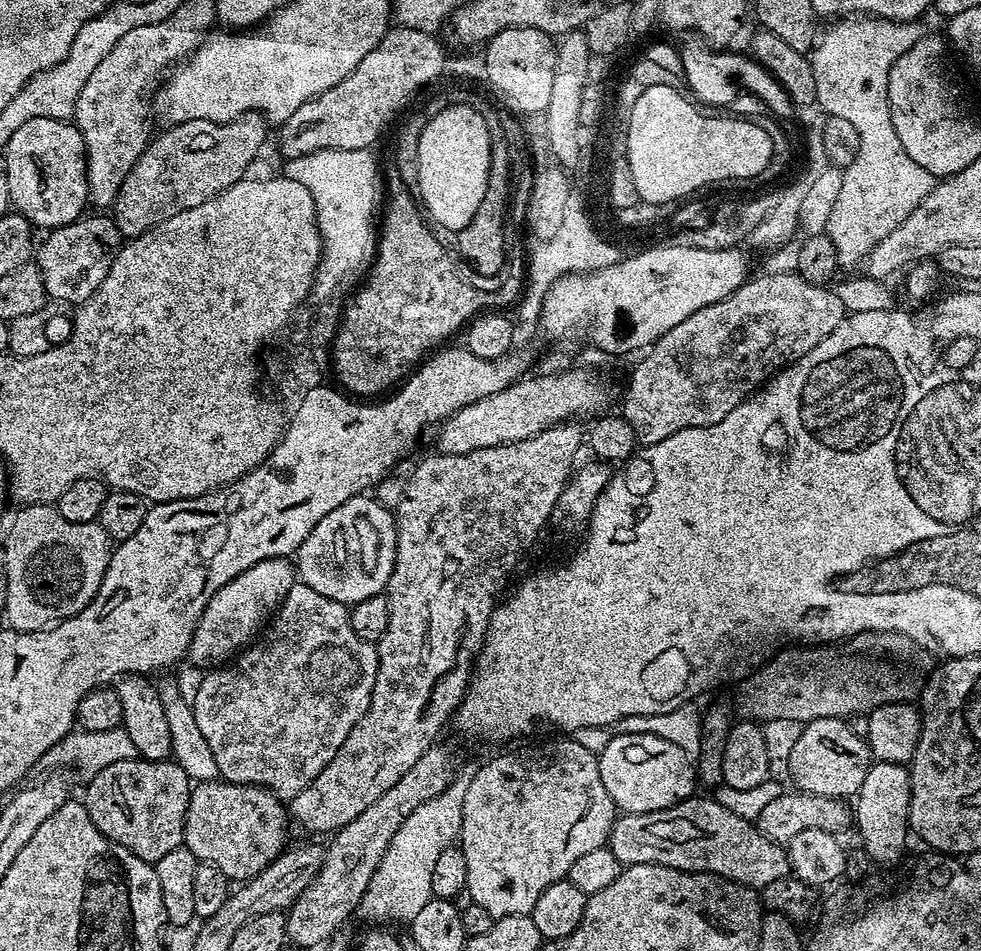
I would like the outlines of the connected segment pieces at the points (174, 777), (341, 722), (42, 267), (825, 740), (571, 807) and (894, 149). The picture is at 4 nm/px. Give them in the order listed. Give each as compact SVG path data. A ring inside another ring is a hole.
M137 758L114 762L114 766L106 766L106 770L91 777L87 784L82 803L94 826L98 826L108 840L126 846L130 854L155 865L157 860L170 854L170 850L183 845L186 810L194 784L175 760Z
M297 583L286 594L286 598L277 608L275 616L270 623L263 629L262 635L251 646L243 649L231 662L203 673L200 685L196 688L196 697L191 697L190 703L194 710L194 718L198 722L198 730L202 730L202 738L206 738L206 743L210 745L210 754L214 754L214 762L218 762L220 776L230 784L256 784L260 788L268 788L279 796L281 801L291 801L293 796L298 795L338 754L342 742L354 730L358 718L366 714L366 710L372 701L372 691L374 690L374 678L378 674L378 654L374 644L362 642L358 634L354 634L354 629L350 627L350 618L348 617L349 605L339 604L330 598L318 594L318 590L310 590L310 586Z
M85 214L61 228L51 229L34 252L34 263L41 272L45 294L52 302L65 306L85 304L94 290L102 286L102 278L110 274L114 258L122 247L122 237L115 220L108 214Z
M818 718L805 723L802 734L799 735L798 742L790 753L790 780L801 792L835 800L852 798L866 778L869 763L870 753L866 740L855 736L854 730L850 730L847 719Z
M560 738L564 740L544 740L541 744L528 744L525 748L516 748L513 752L504 752L501 756L496 756L493 760L488 760L472 776L472 781L464 788L464 801L458 807L460 815L460 835L458 837L458 847L466 854L466 896L471 903L482 906L486 914L493 918L502 916L531 916L534 910L534 902L554 882L567 877L570 866L581 854L586 854L589 850L598 850L608 843L608 835L612 832L612 823L618 819L618 809L616 803L606 794L606 786L602 786L600 777L600 762L597 753L591 752L580 745L574 738Z
M867 14L857 15L855 18L840 18L828 29L823 29L822 35L815 41L810 52L812 69L814 70L814 90L816 91L816 103L828 112L829 116L846 118L858 130L860 141L858 142L858 156L854 158L848 168L843 169L842 190L831 208L831 215L826 235L830 242L834 242L834 250L838 250L838 262L841 269L847 270L855 266L863 265L865 258L878 246L882 238L890 234L930 194L938 180L930 174L930 170L922 170L910 154L902 146L898 134L894 130L894 122L890 118L890 102L888 101L888 79L890 70L902 54L910 46L914 46L926 34L925 21L919 20L882 20Z

